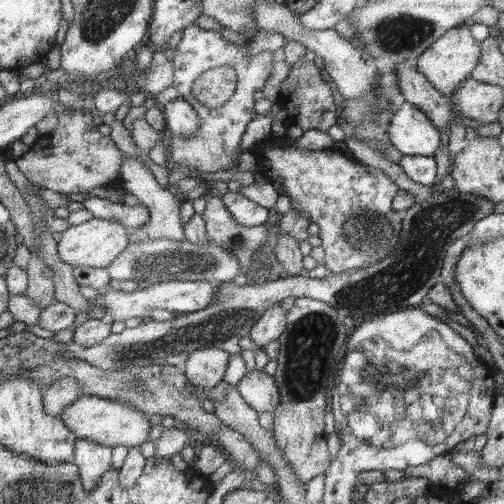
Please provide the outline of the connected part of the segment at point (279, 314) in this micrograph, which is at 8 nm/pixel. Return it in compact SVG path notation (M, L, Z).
M282 304L272 306L266 310L260 321L254 324L249 333L250 339L258 345L259 349L263 349L274 340L280 339L281 334L285 332L288 318L289 313L283 310Z

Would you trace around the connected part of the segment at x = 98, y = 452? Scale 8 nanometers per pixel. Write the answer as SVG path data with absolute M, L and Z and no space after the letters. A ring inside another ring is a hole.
M78 439L75 448L73 463L79 468L82 484L86 489L92 489L98 479L112 467L112 448L86 439Z

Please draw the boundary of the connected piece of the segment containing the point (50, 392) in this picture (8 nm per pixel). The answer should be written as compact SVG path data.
M62 378L44 390L44 407L49 416L60 415L64 408L82 394L79 382L73 378Z

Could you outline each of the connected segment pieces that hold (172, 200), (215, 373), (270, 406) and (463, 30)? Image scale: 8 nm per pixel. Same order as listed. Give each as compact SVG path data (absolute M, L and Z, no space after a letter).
M125 157L124 166L121 167L121 179L124 183L123 190L137 196L143 204L147 206L149 212L148 222L130 231L130 242L139 242L139 240L158 240L159 238L169 238L170 240L184 240L185 232L183 229L184 223L181 221L179 208L181 201L176 198L176 195L168 191L168 188L162 187L152 171L142 162L139 162L135 158Z
M200 348L190 354L185 363L188 384L196 388L216 387L228 366L228 352L220 348Z
M254 370L246 373L236 386L246 404L249 404L256 413L270 412L273 414L281 403L275 378L264 371Z
M462 24L445 32L430 48L424 50L417 58L416 65L436 90L451 98L451 94L460 88L460 84L471 78L471 72L476 68L480 55L481 46L470 31L470 24Z

